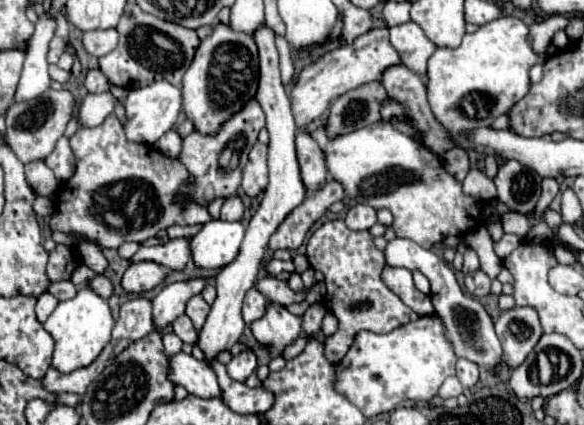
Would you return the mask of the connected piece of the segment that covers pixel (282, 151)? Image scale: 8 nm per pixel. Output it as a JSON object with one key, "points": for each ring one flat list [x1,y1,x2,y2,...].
{"points":[[262,27,254,35,258,51,260,51,260,83,258,83,258,93,256,101,266,113,266,129,270,133,270,145,268,145,268,167,270,167,270,183,264,191,264,199,254,213,254,217,248,223,246,237,242,241,238,257,228,263,216,277,216,301,210,307,208,319,200,331,198,347,204,351,206,361,212,363,220,351,230,351,238,341,244,331,244,319,242,319,242,299,248,289,254,287,256,275,264,263,264,251,268,247,270,235,278,229,278,225,286,219,286,215,298,207,304,197,306,197,306,187,300,179,300,165,296,157,296,145,294,145,294,135,296,135,296,125,294,117,290,111,290,101,286,95,286,89,280,81,280,69,278,69,278,49,274,45,274,33,270,27]]}

